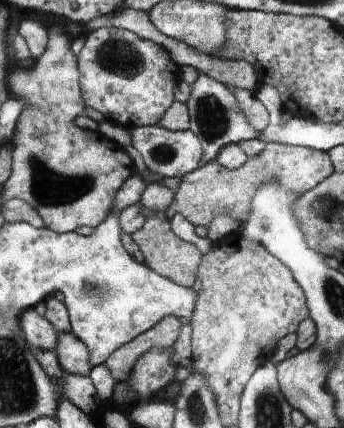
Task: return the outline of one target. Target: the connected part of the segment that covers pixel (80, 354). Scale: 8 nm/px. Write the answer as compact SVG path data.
M60 332L60 344L56 352L66 372L91 377L91 372L94 370L92 353L80 337L73 332Z

